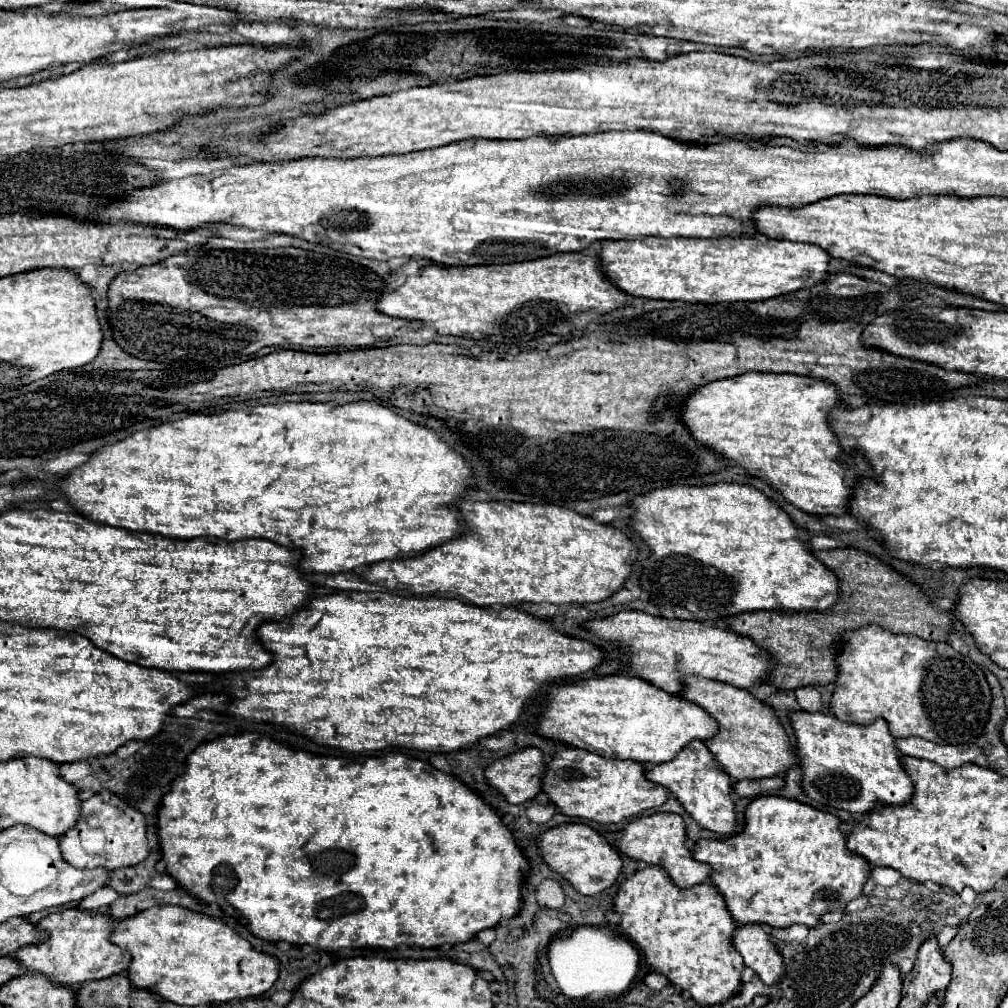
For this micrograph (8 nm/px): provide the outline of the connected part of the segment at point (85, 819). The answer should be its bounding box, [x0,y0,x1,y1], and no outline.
[59,793,149,871]

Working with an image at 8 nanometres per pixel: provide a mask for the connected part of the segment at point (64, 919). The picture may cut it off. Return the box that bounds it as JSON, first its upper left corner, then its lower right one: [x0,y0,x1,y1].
[15,909,129,987]

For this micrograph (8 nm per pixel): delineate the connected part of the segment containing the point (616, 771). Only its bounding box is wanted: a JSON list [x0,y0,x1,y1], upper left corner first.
[541,749,667,825]

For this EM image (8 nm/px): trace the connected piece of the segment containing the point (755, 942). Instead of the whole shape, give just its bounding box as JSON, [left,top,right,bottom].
[733,925,783,985]

